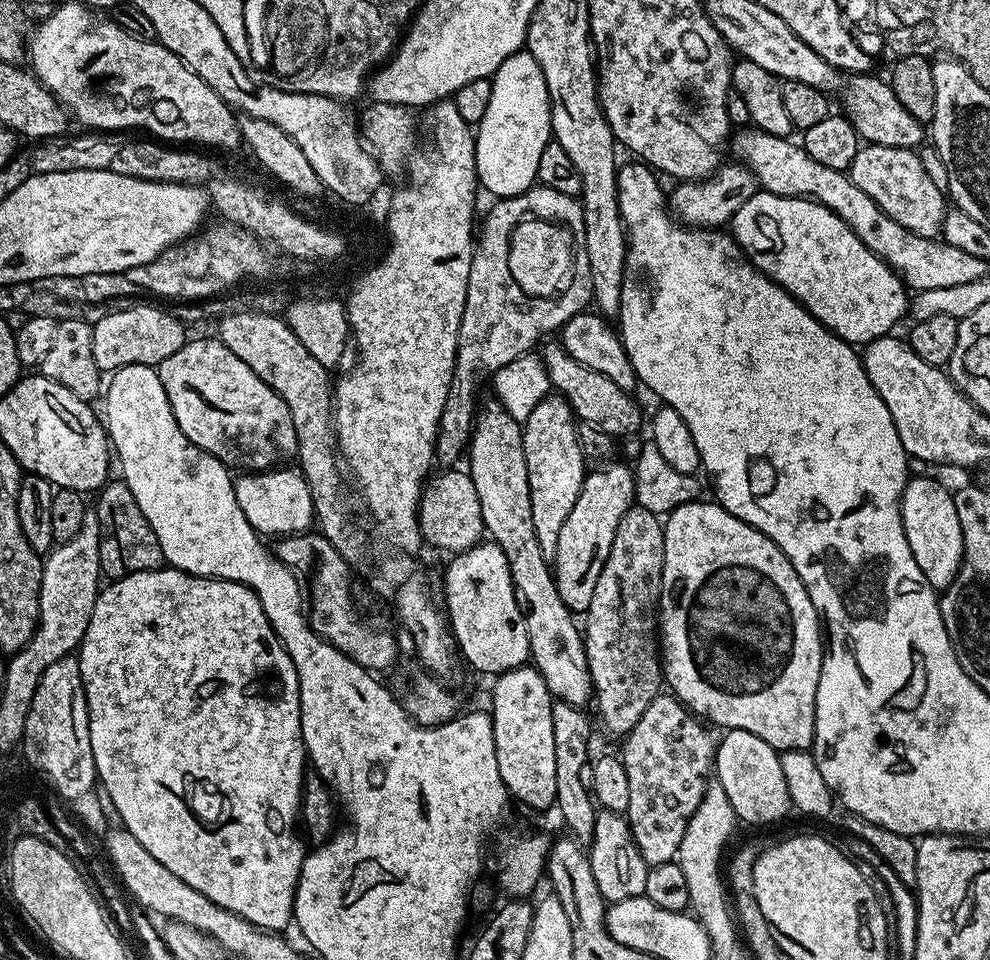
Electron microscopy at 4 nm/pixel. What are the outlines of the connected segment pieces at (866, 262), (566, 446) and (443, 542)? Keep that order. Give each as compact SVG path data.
M757 190L754 198L732 215L730 235L749 262L766 274L778 286L787 290L796 301L822 326L853 346L863 346L889 335L892 328L910 312L910 292L903 280L882 262L870 249L826 206L802 196L779 196L773 192Z
M549 394L538 402L528 420L523 421L522 431L526 470L530 482L530 510L534 518L534 534L538 534L538 546L542 546L542 554L552 558L556 554L558 534L562 534L562 522L566 522L566 514L574 510L574 502L578 498L586 475L586 461L584 451L580 448L578 421L563 396Z
M444 470L441 476L433 475L427 481L424 493L420 495L420 534L436 548L447 554L464 552L485 539L484 519L482 518L482 502L478 502L478 490L474 490L474 482L467 471Z

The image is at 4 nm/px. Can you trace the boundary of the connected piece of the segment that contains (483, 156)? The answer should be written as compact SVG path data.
M526 50L508 56L502 66L498 66L496 73L490 78L492 89L490 90L490 107L487 108L482 122L475 129L476 137L476 179L479 187L484 188L492 195L492 198L517 196L526 190L524 184L524 148L539 150L548 145L553 139L552 119L550 118L550 106L548 105L548 91L546 90L546 78L542 78L542 70L538 62Z

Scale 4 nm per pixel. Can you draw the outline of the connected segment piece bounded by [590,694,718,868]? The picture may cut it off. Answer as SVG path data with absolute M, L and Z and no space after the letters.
M661 694L646 706L638 726L623 737L624 765L610 754L593 761L593 799L605 811L626 812L638 854L649 868L679 857L682 834L686 834L686 826L713 779L718 740L708 731L709 725L697 719L675 696Z

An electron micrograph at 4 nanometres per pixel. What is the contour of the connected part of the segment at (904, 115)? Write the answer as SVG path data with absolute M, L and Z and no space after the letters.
M852 74L847 77L843 92L844 104L848 107L846 109L848 121L856 128L861 141L878 146L913 150L919 149L925 143L925 125L918 118L914 118L906 110L906 106L902 106L902 102L898 102L898 94L894 94L887 79L879 80L876 74Z

